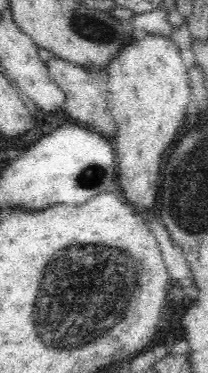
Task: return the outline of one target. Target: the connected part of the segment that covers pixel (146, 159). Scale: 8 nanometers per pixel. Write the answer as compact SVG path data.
M145 34L145 38L133 38L117 52L117 55L106 67L106 86L109 107L115 119L117 131L108 140L112 143L116 157L116 183L121 185L119 193L133 205L137 207L153 207L155 195L157 195L157 181L159 181L159 165L161 157L171 147L181 131L185 127L185 116L191 86L187 68L181 58L179 47L167 36L157 34Z

